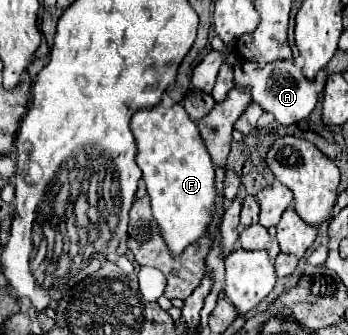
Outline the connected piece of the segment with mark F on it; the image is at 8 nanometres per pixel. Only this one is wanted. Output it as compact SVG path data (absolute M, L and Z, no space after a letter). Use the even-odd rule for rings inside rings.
M156 105L132 117L132 131L138 139L136 163L144 173L146 191L152 203L152 217L172 257L180 257L188 245L202 239L212 225L216 211L214 165L194 121L182 105L170 109Z

